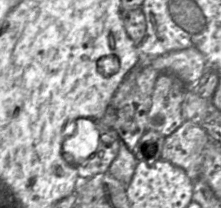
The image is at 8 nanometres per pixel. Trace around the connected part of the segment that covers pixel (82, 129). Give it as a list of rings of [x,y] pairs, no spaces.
[[[78,118],[70,134],[64,139],[62,150],[63,155],[70,156],[74,161],[84,161],[92,156],[99,145],[99,130],[96,121],[88,118]]]

